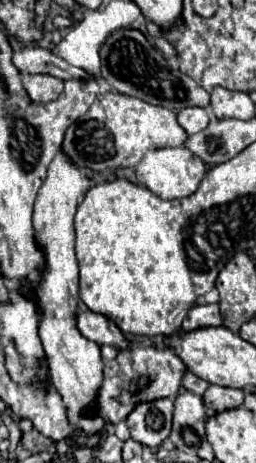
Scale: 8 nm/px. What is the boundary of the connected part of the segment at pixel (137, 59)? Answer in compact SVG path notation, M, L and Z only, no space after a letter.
M132 28L116 30L114 36L110 36L110 40L104 42L100 58L102 58L102 78L106 78L112 90L118 94L130 94L142 98L144 102L166 106L166 110L174 112L186 106L206 108L210 104L210 94L204 88L196 86L196 82L186 74L174 70L168 64L168 60L164 60L160 50L138 30Z

